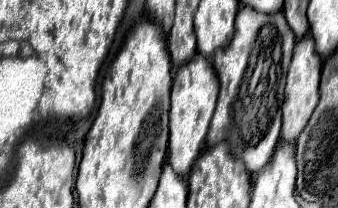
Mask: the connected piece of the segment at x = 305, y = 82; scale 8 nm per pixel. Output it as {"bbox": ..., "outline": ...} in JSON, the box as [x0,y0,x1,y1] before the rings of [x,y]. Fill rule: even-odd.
{"bbox":[282,34,322,144],"outline":[[[306,34],[296,42],[292,64],[286,76],[286,90],[284,90],[284,104],[282,104],[282,140],[288,144],[296,144],[296,138],[308,124],[308,118],[312,116],[316,104],[318,104],[318,82],[320,82],[320,72],[322,72],[322,58],[314,50],[312,36]]]}

